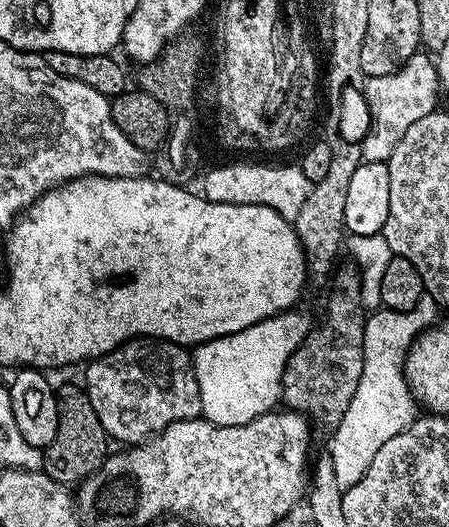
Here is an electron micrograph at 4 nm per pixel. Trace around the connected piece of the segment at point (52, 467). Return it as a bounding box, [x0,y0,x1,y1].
[43,383,110,486]

